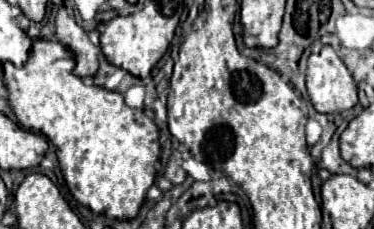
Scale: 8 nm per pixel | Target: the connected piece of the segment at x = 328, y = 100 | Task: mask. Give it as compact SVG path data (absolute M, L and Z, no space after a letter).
M333 47L309 57L307 93L319 113L341 113L357 103L357 85Z

